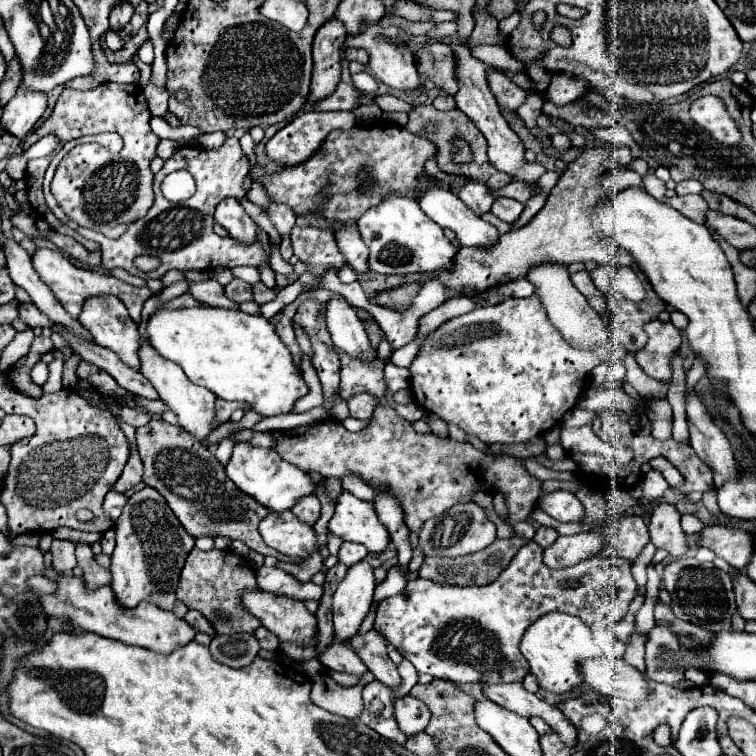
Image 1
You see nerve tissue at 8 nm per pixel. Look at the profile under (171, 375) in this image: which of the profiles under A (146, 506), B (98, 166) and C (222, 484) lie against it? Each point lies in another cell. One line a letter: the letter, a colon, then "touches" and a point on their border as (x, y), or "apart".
A: apart
B: apart
C: touches (189, 433)

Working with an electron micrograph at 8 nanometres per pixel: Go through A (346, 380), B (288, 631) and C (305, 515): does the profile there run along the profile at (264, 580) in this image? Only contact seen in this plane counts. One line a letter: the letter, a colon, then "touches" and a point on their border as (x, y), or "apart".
A: apart
B: touches (279, 594)
C: apart

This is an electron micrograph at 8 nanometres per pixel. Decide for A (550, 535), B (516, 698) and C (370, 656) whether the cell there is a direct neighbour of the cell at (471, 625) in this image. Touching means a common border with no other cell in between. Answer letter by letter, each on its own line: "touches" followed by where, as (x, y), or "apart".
A: touches (537, 544)
B: touches (502, 681)
C: touches (381, 636)

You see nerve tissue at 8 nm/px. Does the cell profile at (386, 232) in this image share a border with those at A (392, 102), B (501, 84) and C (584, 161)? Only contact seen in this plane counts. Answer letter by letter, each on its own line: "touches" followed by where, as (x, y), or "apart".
A: apart
B: apart
C: touches (451, 263)

